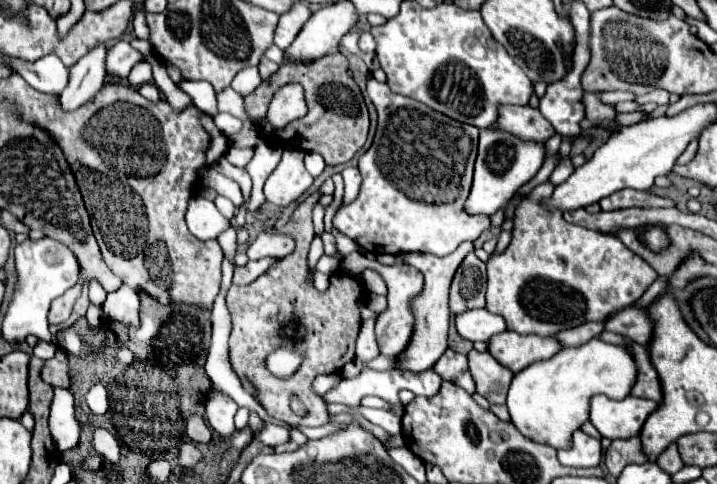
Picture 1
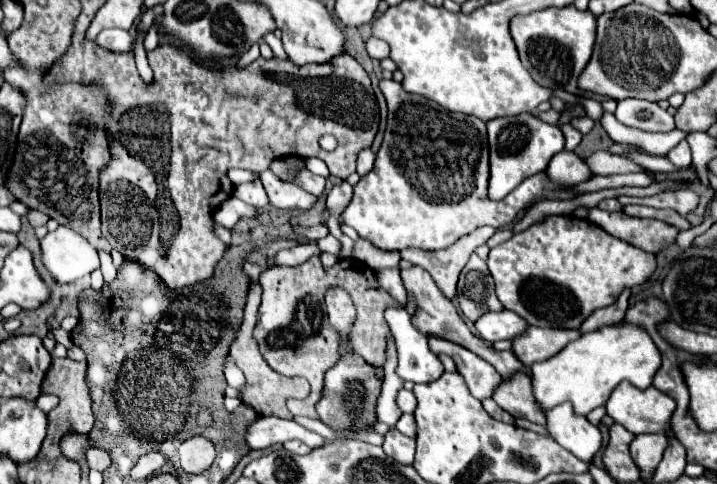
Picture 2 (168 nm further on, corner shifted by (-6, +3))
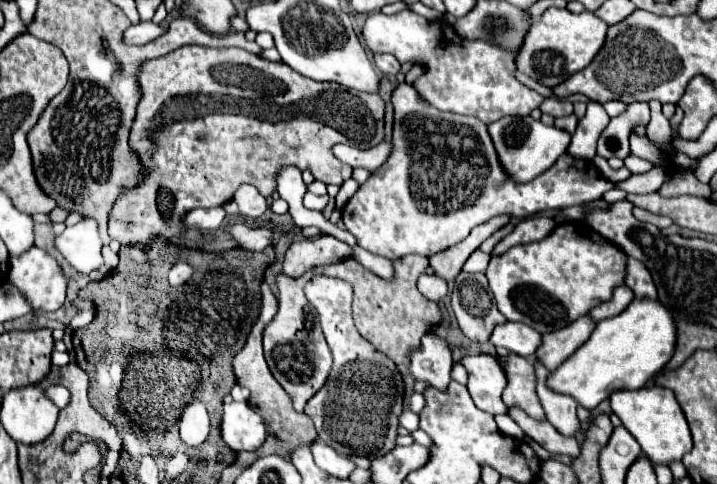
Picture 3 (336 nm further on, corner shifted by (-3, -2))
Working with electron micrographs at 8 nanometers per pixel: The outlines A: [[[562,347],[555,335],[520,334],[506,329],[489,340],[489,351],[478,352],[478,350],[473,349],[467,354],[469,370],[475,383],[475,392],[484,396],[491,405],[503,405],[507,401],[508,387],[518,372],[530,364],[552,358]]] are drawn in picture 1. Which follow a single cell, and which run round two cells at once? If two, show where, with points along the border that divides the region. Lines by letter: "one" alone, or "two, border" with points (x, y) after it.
A: two, border (489, 351), (497, 361), (507, 366), (515, 374)

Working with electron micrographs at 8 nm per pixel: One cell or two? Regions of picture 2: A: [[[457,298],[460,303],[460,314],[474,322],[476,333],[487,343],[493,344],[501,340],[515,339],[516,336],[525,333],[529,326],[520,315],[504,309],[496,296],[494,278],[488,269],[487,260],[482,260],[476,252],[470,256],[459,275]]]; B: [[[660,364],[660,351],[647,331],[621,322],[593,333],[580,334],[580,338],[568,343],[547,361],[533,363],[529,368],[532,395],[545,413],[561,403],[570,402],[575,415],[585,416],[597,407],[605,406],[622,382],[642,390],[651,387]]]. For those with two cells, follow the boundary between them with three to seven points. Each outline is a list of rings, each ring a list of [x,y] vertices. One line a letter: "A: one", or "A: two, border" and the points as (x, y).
A: two, border (504, 309), (487, 311), (474, 322)
B: one

